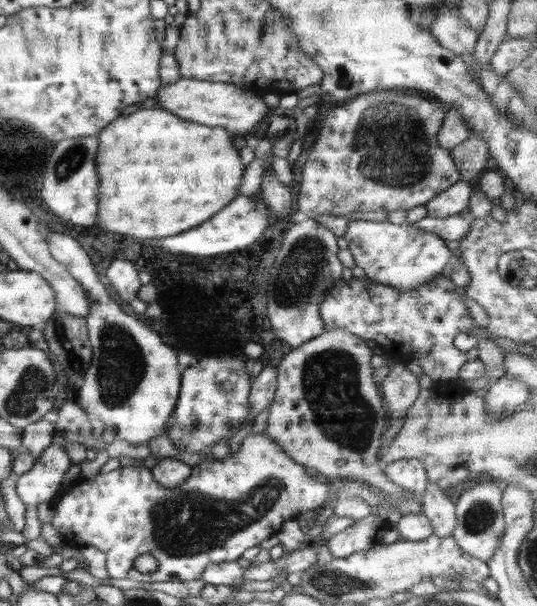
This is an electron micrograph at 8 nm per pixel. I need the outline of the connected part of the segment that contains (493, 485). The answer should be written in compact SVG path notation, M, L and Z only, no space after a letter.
M477 482L475 487L465 491L459 496L459 499L454 500L457 524L453 529L452 538L459 545L459 549L473 555L475 559L481 559L483 563L487 563L495 555L495 551L501 545L501 537L505 533L505 527L507 527L502 507L504 488L499 482Z

